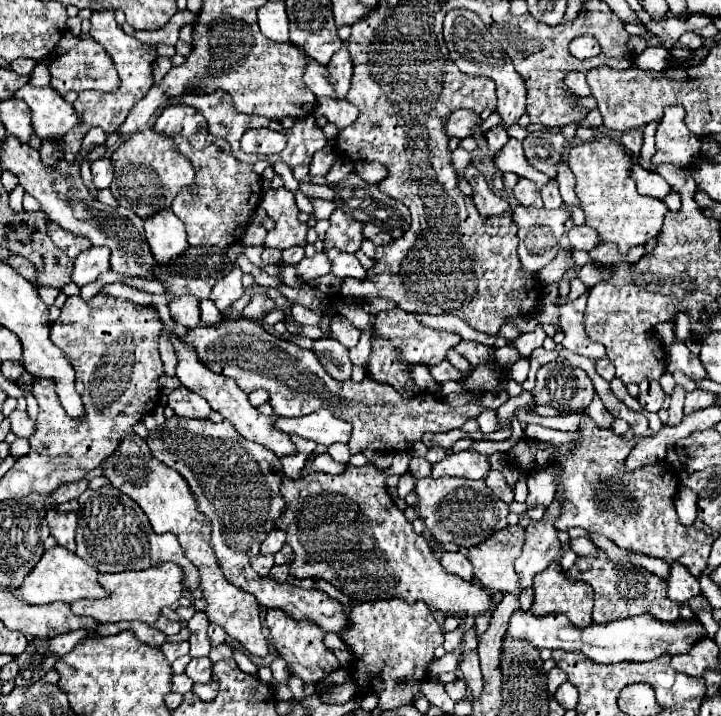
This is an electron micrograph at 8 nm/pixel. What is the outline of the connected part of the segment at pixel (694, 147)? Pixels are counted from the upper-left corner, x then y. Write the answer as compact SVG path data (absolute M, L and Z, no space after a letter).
M669 106L665 110L665 116L657 128L655 144L657 154L653 156L653 164L667 162L689 168L695 162L695 154L701 154L701 138L685 126L683 106Z

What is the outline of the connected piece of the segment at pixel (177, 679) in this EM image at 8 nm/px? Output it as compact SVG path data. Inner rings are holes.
M181 674L181 676L173 676L173 692L179 692L179 694L187 694L187 692L191 692L191 688L193 688L193 682L185 676L185 674Z

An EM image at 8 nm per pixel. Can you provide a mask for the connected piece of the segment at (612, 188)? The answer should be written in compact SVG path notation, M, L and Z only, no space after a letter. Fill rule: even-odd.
M613 138L577 144L569 150L567 164L575 174L575 192L585 212L585 224L595 228L603 242L615 242L619 252L645 244L661 232L667 206L663 200L641 196L631 178L631 156Z

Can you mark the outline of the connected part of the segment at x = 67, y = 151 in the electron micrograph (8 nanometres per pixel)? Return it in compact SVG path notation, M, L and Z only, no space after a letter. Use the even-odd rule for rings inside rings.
M93 12L93 16L91 16L91 38L95 42L99 42L107 50L111 60L115 62L118 76L121 78L121 86L113 94L105 94L105 92L81 92L79 94L79 98L75 100L75 112L79 116L79 126L73 128L71 132L67 132L64 136L63 152L67 162L75 162L79 148L81 148L81 142L91 128L99 126L99 128L105 130L107 136L119 132L119 126L125 122L129 110L153 86L153 62L157 60L157 46L155 44L145 44L145 42L139 42L135 36L127 36L121 30L121 26L115 22L113 12Z

